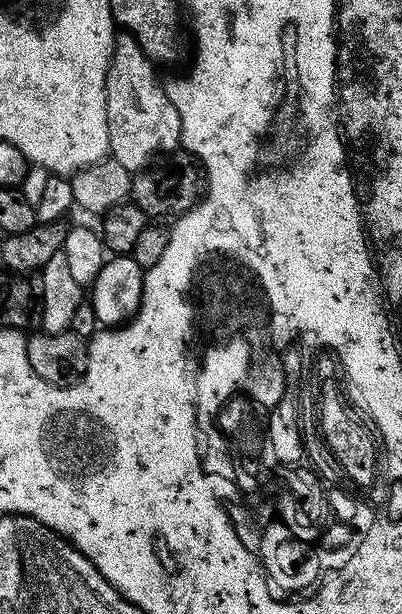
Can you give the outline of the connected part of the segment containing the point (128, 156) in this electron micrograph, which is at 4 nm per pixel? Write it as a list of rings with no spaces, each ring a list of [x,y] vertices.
[[[124,32],[117,37],[106,76],[108,148],[110,157],[130,172],[153,165],[154,160],[181,145],[180,117],[174,104],[170,104],[161,79],[156,79],[155,69],[152,59],[142,52],[131,34]]]

